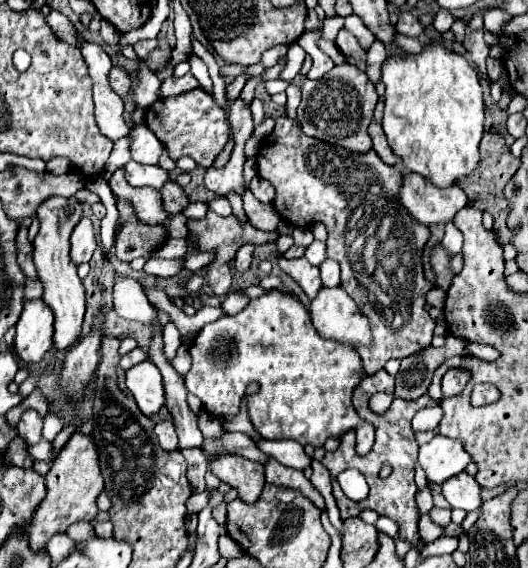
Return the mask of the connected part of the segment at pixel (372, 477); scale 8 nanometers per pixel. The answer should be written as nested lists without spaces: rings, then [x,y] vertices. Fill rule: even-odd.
[[[380,369],[378,373],[366,377],[366,379],[362,381],[362,385],[358,385],[358,389],[354,391],[354,407],[356,407],[358,415],[376,427],[376,443],[374,443],[372,453],[366,455],[366,457],[358,457],[356,451],[354,451],[354,439],[356,439],[356,435],[354,435],[354,431],[350,431],[350,433],[346,433],[346,435],[340,439],[342,443],[340,443],[340,447],[338,447],[336,451],[332,451],[332,453],[328,451],[328,453],[326,453],[326,457],[322,459],[322,463],[324,463],[324,467],[326,467],[326,469],[330,471],[330,475],[332,475],[332,489],[334,489],[332,495],[334,495],[334,499],[336,499],[336,505],[338,505],[338,509],[340,509],[340,517],[342,517],[342,519],[358,517],[362,509],[374,509],[376,513],[386,515],[386,517],[398,521],[398,523],[400,523],[400,537],[404,537],[404,539],[408,539],[412,545],[416,545],[416,543],[418,543],[418,525],[416,525],[416,523],[418,523],[418,509],[416,509],[416,501],[414,501],[414,495],[416,495],[414,461],[416,461],[416,457],[418,457],[418,455],[416,455],[416,453],[418,453],[418,443],[416,443],[416,439],[414,439],[414,431],[412,431],[412,427],[410,427],[410,421],[412,421],[412,417],[416,415],[416,411],[420,411],[420,409],[424,409],[424,407],[434,407],[436,401],[432,401],[428,395],[422,395],[420,399],[414,399],[414,401],[404,401],[404,399],[396,397],[386,413],[376,415],[376,413],[372,413],[372,409],[368,407],[370,397],[372,397],[374,393],[378,393],[378,391],[390,393],[390,379],[394,379],[394,377],[388,375],[384,369]],[[384,463],[390,463],[390,465],[394,467],[394,473],[392,473],[388,479],[380,479],[380,477],[378,477],[380,467],[382,467]],[[350,467],[358,469],[358,471],[366,477],[366,481],[368,481],[368,485],[370,485],[370,495],[368,495],[368,499],[364,499],[364,501],[360,501],[360,503],[348,499],[348,497],[342,493],[342,489],[340,489],[340,485],[338,485],[338,481],[336,481],[336,475],[342,473],[344,469],[350,469]]]

